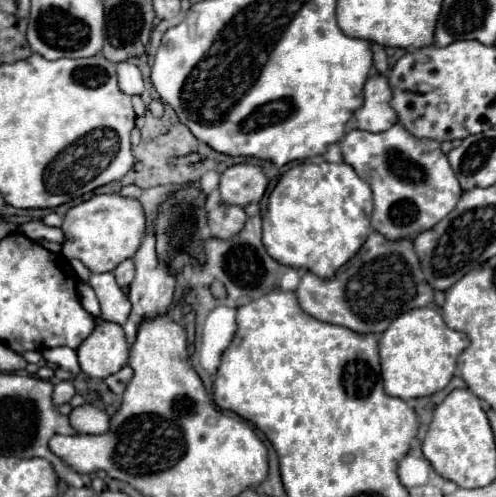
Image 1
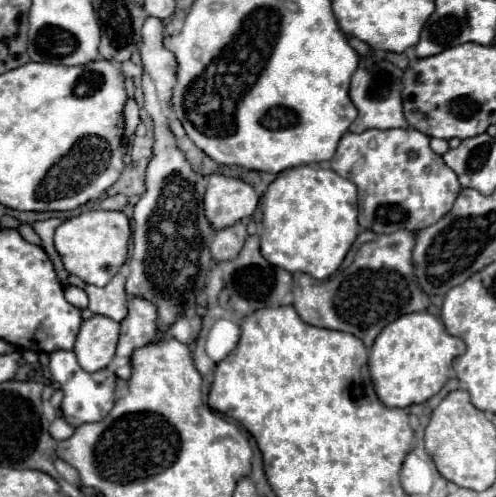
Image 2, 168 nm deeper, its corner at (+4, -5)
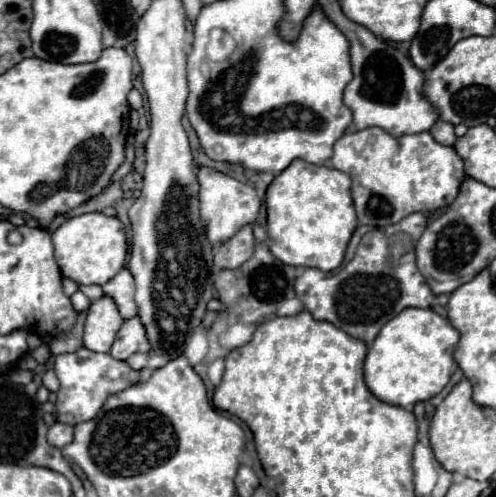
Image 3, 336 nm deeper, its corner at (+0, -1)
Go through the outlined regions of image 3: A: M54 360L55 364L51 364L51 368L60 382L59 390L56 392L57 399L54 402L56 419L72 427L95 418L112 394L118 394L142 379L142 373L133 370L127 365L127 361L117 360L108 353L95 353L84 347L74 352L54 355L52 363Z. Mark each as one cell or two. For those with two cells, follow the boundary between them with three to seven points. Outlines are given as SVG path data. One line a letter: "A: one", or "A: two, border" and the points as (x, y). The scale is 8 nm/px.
A: one

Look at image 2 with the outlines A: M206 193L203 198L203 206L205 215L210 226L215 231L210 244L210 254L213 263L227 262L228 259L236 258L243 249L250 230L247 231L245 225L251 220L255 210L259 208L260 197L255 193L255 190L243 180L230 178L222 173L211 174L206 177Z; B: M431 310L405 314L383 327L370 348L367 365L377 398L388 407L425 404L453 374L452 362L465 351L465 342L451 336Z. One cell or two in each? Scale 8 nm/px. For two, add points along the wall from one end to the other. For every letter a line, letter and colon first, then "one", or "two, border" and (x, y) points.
A: two, border (244, 221), (236, 221), (215, 231)
B: one

